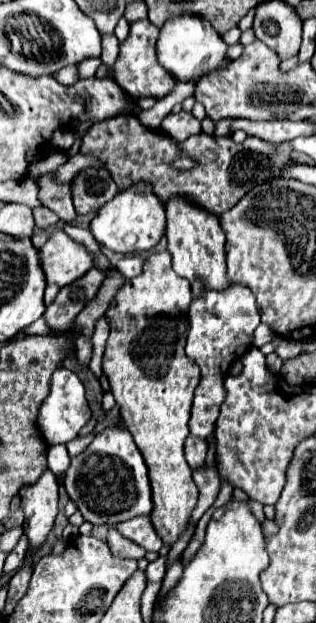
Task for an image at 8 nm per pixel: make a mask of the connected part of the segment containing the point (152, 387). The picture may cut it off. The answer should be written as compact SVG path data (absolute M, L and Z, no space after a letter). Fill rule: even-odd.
M156 252L146 258L140 276L124 282L106 312L110 338L106 342L102 370L110 382L116 404L120 406L122 422L134 436L150 470L150 522L168 546L172 546L186 528L188 516L198 500L192 468L184 458L184 440L190 434L188 420L192 394L200 382L200 368L192 366L184 354L188 332L186 308L190 302L190 282L172 270L168 252Z

